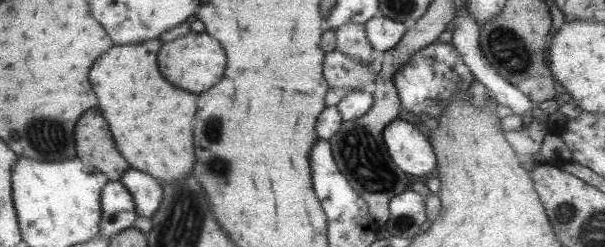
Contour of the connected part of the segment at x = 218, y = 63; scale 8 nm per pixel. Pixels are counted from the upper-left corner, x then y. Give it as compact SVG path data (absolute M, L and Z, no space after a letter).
M205 32L185 34L183 38L162 44L157 50L156 64L166 82L181 90L189 90L191 94L201 94L221 80L221 74L225 70L225 52L221 50L219 42L209 38Z

